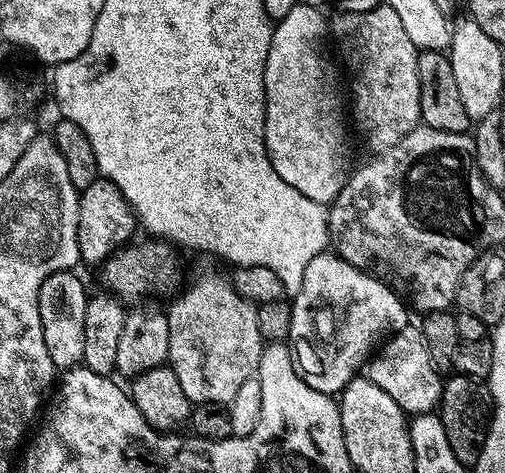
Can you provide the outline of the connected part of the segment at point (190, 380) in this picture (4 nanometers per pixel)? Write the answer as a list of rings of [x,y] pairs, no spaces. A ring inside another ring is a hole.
[[[201,273],[197,282],[186,293],[181,293],[170,305],[167,305],[169,315],[169,360],[168,364],[175,371],[179,383],[183,386],[183,395],[191,403],[217,403],[228,406],[231,399],[235,399],[235,391],[247,383],[257,372],[259,359],[263,348],[263,338],[259,331],[259,320],[256,319],[258,306],[239,295],[233,288],[232,280],[228,276],[220,277],[217,273]],[[199,332],[213,345],[205,345],[201,350],[192,349],[189,340],[193,333]]]

